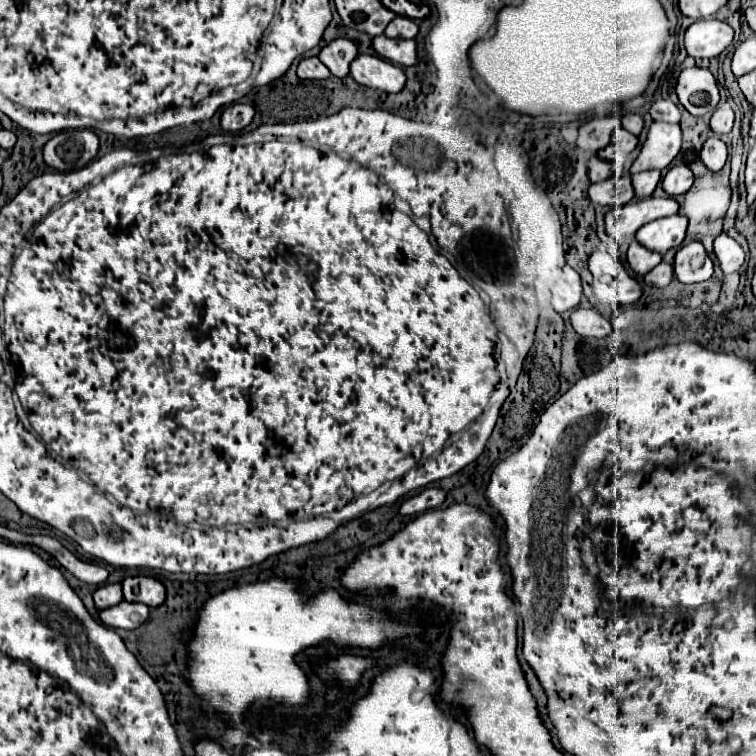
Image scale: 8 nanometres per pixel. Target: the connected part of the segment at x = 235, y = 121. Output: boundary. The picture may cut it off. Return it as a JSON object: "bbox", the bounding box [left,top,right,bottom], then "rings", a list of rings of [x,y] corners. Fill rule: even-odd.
{"bbox":[220,103,254,131],"rings":[[[234,103],[230,107],[226,107],[220,115],[220,125],[224,131],[242,131],[254,117],[254,107],[246,105],[246,103]]]}

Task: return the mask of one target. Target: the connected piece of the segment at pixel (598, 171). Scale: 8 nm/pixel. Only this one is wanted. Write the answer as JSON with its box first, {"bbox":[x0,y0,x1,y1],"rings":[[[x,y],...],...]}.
{"bbox":[588,157,614,183],"rings":[[[592,157],[588,161],[588,177],[592,183],[598,183],[598,181],[604,181],[608,177],[612,177],[614,171],[612,171],[612,165],[600,157]]]}

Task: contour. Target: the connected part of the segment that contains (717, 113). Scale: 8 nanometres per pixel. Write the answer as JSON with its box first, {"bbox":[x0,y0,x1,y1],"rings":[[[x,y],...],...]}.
{"bbox":[710,107,734,135],"rings":[[[730,107],[715,109],[712,119],[710,119],[710,127],[716,135],[726,135],[732,131],[732,123],[734,123],[734,112]]]}

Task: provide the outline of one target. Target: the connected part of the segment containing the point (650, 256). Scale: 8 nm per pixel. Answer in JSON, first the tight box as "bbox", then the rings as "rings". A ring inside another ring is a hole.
{"bbox":[628,241,662,275],"rings":[[[632,241],[628,247],[628,263],[632,267],[632,271],[636,275],[646,275],[648,271],[652,271],[658,263],[662,261],[662,255],[656,251],[650,251],[646,247],[642,247],[638,241]]]}

